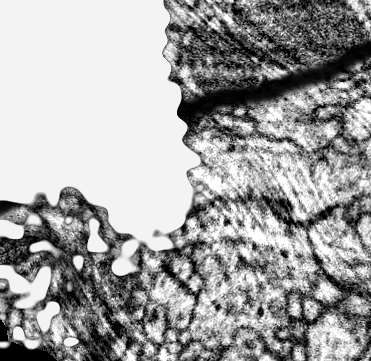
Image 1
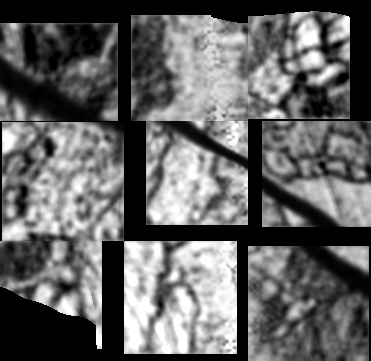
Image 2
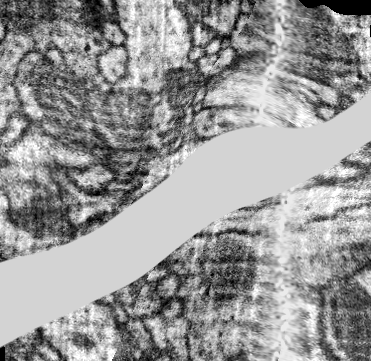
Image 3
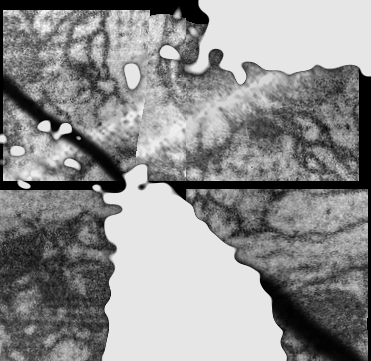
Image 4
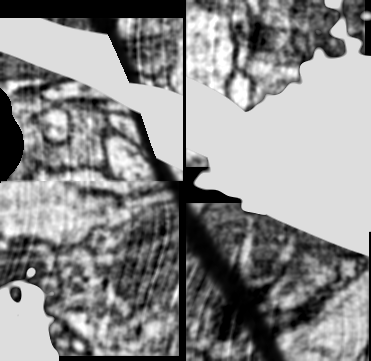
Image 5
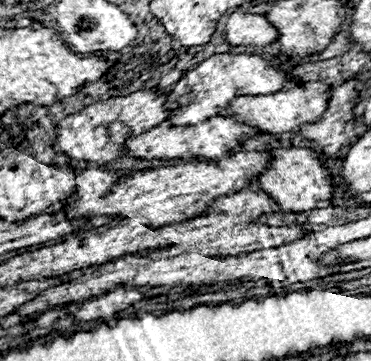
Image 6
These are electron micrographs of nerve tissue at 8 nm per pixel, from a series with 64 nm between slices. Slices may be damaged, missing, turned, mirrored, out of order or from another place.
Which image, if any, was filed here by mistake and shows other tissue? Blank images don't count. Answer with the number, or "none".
6

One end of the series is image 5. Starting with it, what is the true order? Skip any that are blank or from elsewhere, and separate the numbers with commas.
5, 3, 4, 2, 1

